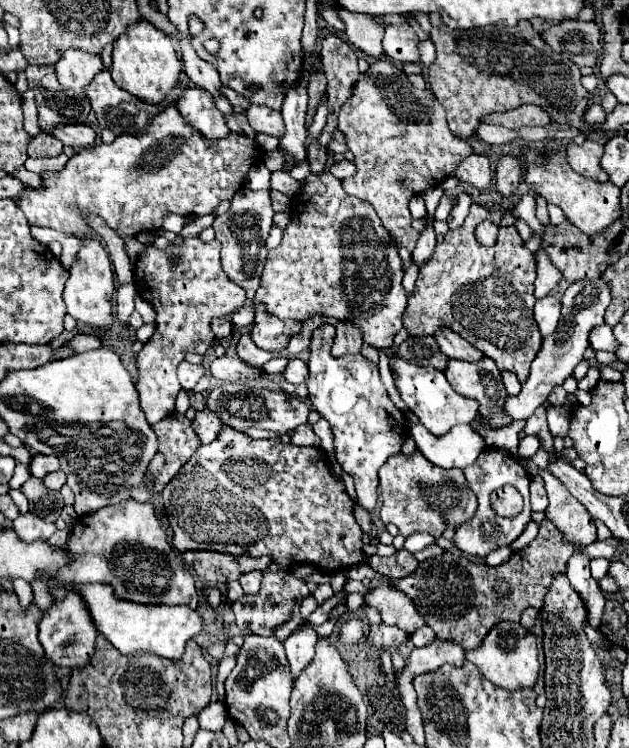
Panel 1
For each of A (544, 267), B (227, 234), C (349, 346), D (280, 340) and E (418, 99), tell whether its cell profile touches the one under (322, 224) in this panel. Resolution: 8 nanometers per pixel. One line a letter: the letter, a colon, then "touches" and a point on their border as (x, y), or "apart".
A: apart
B: touches (262, 271)
C: touches (353, 325)
D: touches (277, 316)
E: touches (375, 211)

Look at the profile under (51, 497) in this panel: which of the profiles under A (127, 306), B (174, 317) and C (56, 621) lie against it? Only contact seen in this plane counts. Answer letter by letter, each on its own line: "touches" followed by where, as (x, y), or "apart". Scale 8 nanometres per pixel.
A: apart
B: apart
C: apart

